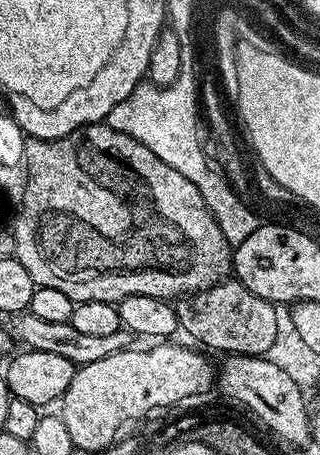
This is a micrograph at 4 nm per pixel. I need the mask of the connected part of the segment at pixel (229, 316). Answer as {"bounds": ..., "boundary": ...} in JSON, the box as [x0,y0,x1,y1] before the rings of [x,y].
{"bounds":[175,279,280,355],"boundary":[[[225,279],[200,293],[187,294],[179,298],[175,306],[180,329],[201,341],[205,350],[217,349],[220,355],[267,354],[280,333],[280,325],[276,322],[277,306],[254,295],[235,279]]]}

